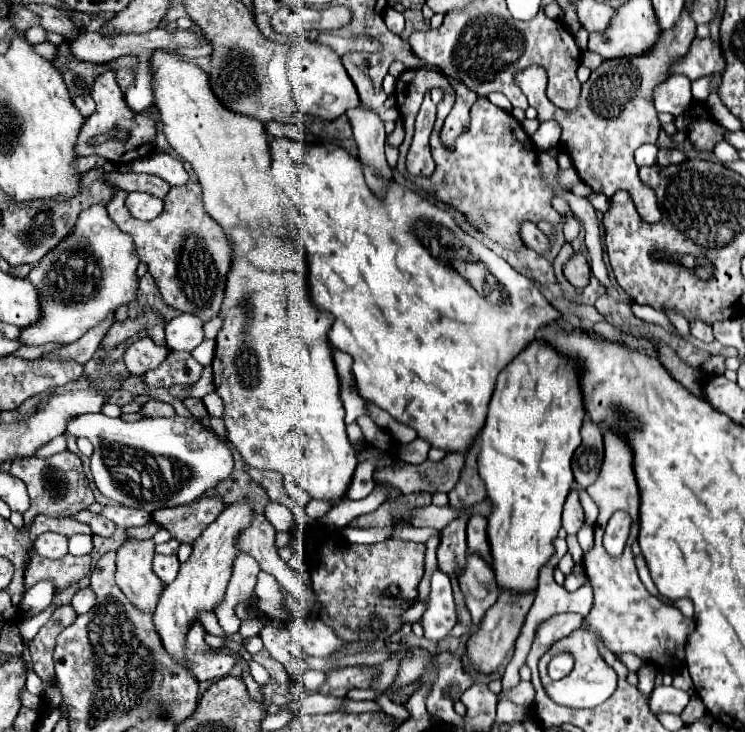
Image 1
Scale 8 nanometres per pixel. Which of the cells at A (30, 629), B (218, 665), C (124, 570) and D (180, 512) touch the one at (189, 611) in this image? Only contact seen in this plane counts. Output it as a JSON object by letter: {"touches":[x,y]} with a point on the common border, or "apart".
{"A":"apart","B":{"touches":[186,647]},"C":{"touches":[159,599]},"D":{"touches":[209,523]}}

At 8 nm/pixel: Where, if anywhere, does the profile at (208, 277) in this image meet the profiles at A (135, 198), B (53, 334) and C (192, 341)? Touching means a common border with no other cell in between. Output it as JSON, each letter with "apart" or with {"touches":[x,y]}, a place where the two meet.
{"A":{"touches":[137,217]},"B":{"touches":[123,231]},"C":{"touches":[194,315]}}

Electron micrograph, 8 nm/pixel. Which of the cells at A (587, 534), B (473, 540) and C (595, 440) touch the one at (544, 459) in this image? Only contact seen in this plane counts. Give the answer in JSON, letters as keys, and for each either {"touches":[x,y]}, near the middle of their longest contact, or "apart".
{"A":"apart","B":{"touches":[487,539]},"C":{"touches":[576,449]}}

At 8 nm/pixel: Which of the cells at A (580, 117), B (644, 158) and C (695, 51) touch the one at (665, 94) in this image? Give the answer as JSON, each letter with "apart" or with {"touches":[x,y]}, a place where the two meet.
{"A":{"touches":[655,92]},"B":"apart","C":{"touches":[682,74]}}

